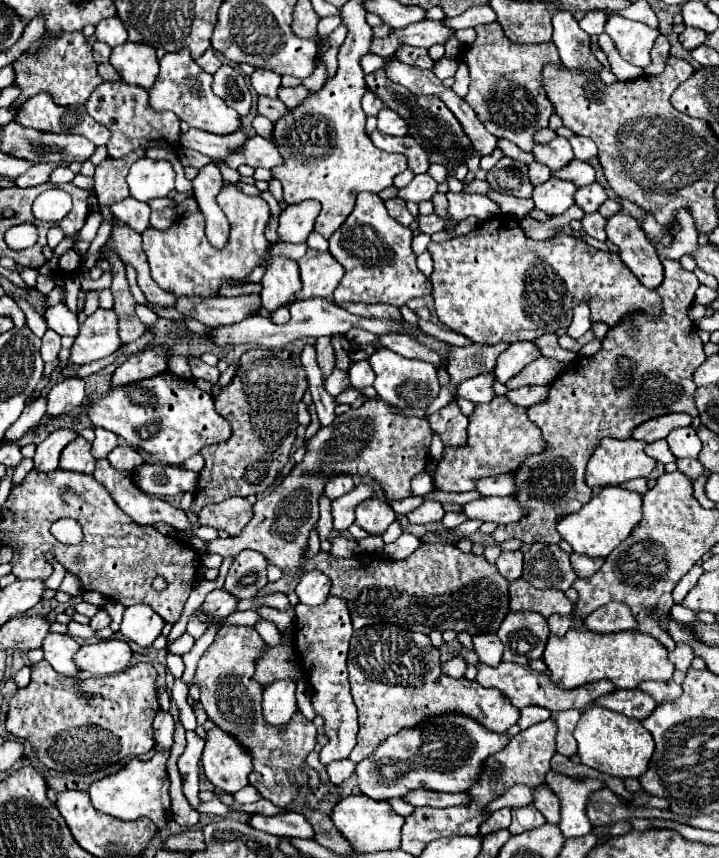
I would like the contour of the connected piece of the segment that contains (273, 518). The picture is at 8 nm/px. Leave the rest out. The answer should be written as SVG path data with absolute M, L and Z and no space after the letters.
M370 398L366 400L360 408L356 410L348 410L340 416L336 416L336 420L330 426L320 428L310 440L306 440L306 456L302 462L298 462L288 476L284 476L280 480L280 484L266 496L260 498L254 504L254 518L246 524L244 532L240 536L234 538L218 538L212 542L206 542L206 550L210 554L220 554L220 556L236 556L238 552L252 548L262 552L272 564L276 564L284 574L298 574L298 566L300 566L300 558L302 552L308 546L308 536L310 530L314 528L316 520L318 520L318 502L324 494L324 486L332 476L338 474L360 474L360 476L370 476L374 482L380 484L386 500L402 500L410 496L410 480L426 469L428 464L428 454L426 450L430 448L432 442L432 430L428 426L428 420L424 418L404 418L398 416L394 412L388 410L386 402L382 402L380 398Z

